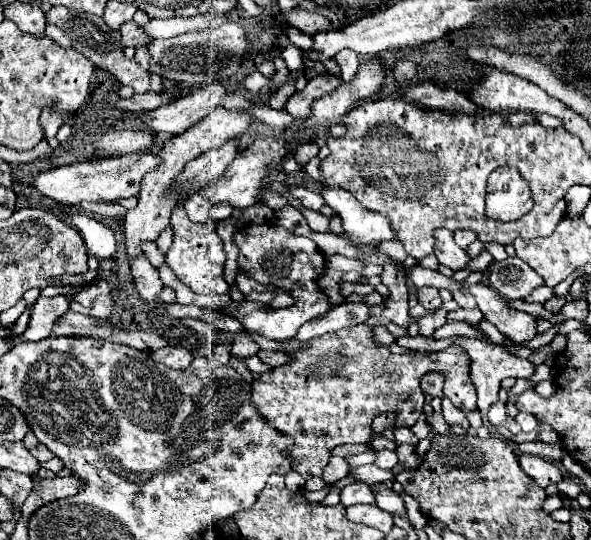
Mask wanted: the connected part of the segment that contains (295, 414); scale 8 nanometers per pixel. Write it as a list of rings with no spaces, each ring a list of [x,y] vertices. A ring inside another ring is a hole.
[[[350,326],[338,332],[328,332],[326,336],[316,336],[304,344],[306,348],[294,354],[294,360],[286,366],[274,368],[274,372],[262,374],[252,382],[252,404],[268,426],[274,426],[278,432],[294,440],[288,450],[292,470],[296,470],[304,480],[312,476],[322,476],[326,464],[332,458],[332,448],[340,444],[362,444],[372,438],[372,418],[380,412],[396,412],[396,426],[412,426],[423,413],[425,396],[420,387],[420,378],[430,370],[440,370],[445,376],[444,395],[450,398],[456,408],[462,412],[476,408],[476,388],[470,380],[470,358],[460,346],[450,346],[442,352],[430,352],[424,356],[402,354],[396,356],[388,346],[378,346],[372,342],[372,328]],[[300,358],[304,358],[304,376],[300,376]]]

